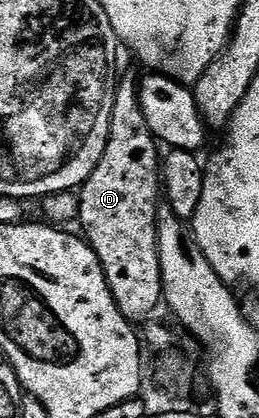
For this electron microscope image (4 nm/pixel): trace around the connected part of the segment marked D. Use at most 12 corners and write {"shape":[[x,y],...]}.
{"shape":[[116,85],[77,222],[129,320],[163,302],[161,150]]}

